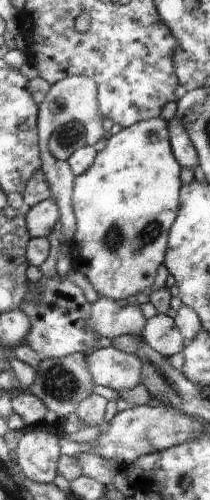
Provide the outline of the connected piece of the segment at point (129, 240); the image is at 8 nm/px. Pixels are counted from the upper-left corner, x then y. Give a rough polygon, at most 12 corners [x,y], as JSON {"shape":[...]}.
{"shape":[[168,123],[122,127],[75,176],[78,270],[149,292],[178,214]]}

